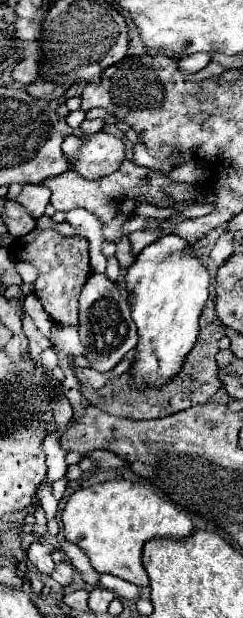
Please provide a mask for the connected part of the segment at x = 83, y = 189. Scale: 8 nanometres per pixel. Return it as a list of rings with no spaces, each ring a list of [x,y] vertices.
[[[124,160],[118,172],[98,178],[98,180],[86,180],[82,176],[74,176],[74,172],[60,174],[58,178],[50,178],[44,182],[46,188],[52,192],[52,206],[58,212],[68,212],[72,208],[84,208],[92,212],[100,222],[102,222],[102,232],[108,242],[116,242],[122,234],[122,224],[132,218],[136,208],[142,202],[156,200],[160,208],[166,208],[170,204],[170,194],[164,190],[166,184],[172,184],[168,178],[164,178],[164,172],[158,170],[148,170],[132,164],[132,160]]]

